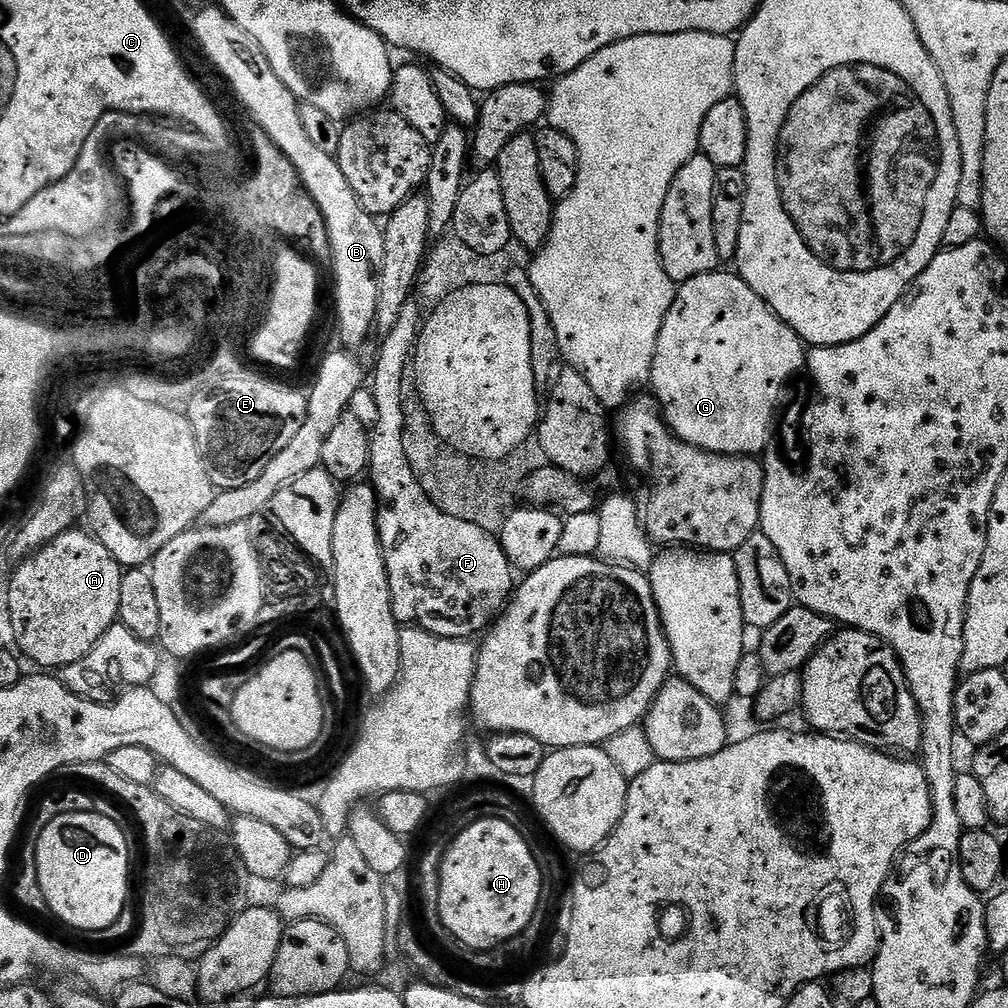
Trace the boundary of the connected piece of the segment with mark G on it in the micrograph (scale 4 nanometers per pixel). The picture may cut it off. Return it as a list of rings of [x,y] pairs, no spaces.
[[[729,270],[729,272],[724,271],[707,272],[698,278],[690,278],[689,280],[683,281],[677,287],[674,302],[666,314],[666,322],[662,322],[662,330],[658,334],[658,346],[656,347],[654,362],[652,363],[650,388],[653,388],[651,391],[658,401],[658,407],[665,422],[668,423],[669,428],[672,430],[672,435],[678,437],[678,439],[684,440],[690,446],[701,448],[707,452],[713,452],[719,456],[746,456],[756,458],[769,451],[774,435],[774,425],[778,420],[778,417],[776,417],[776,403],[780,400],[780,391],[783,390],[784,383],[799,368],[801,371],[805,367],[806,345],[800,339],[800,335],[789,324],[782,322],[782,318],[778,318],[775,310],[761,296],[754,294],[754,290],[750,290],[750,286],[739,274],[732,270]]]

